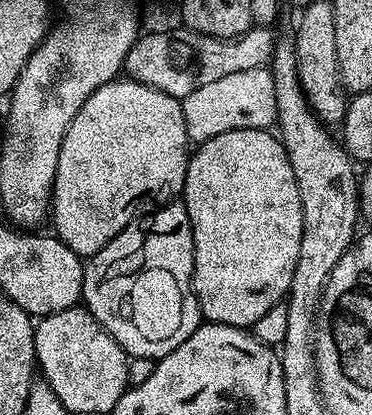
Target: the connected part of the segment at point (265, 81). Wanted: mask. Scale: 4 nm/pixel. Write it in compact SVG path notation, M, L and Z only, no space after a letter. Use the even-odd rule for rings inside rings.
M267 66L238 71L218 79L217 82L206 83L184 97L181 103L187 139L195 146L204 144L209 138L217 138L217 134L229 134L229 130L270 129L277 114L273 78L270 67Z

